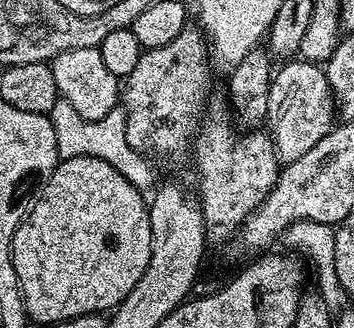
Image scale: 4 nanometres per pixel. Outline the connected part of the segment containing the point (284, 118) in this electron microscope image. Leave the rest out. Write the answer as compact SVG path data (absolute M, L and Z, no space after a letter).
M290 60L273 71L268 92L265 129L274 142L279 163L295 162L304 152L316 148L336 122L334 93L326 79L325 69L313 62Z

